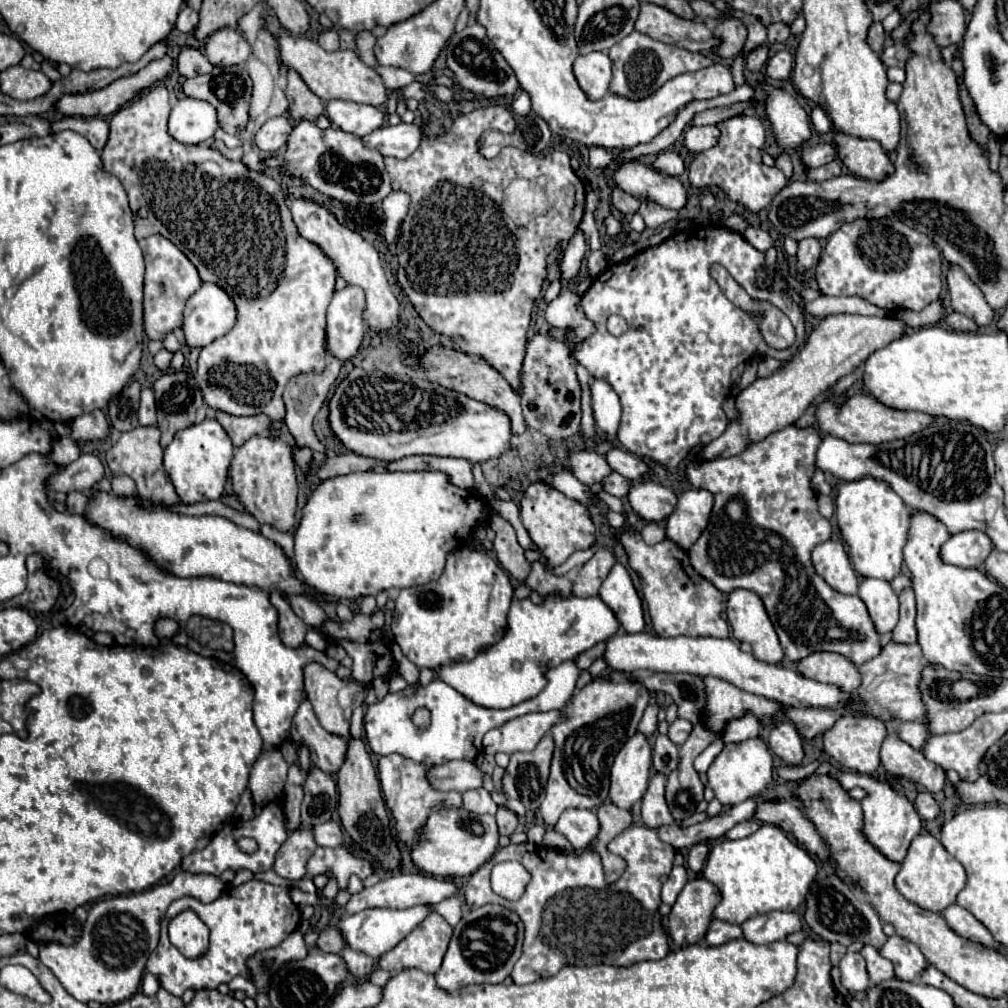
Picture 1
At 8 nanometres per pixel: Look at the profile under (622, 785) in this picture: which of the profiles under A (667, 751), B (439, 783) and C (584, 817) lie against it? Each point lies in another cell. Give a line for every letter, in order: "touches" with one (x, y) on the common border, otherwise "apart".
A: touches (651, 756)
B: apart
C: apart

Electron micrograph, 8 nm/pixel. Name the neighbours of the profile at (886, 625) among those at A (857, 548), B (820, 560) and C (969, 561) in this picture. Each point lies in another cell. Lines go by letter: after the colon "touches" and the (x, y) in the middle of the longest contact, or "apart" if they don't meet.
A: touches (877, 578)
B: touches (857, 586)
C: apart

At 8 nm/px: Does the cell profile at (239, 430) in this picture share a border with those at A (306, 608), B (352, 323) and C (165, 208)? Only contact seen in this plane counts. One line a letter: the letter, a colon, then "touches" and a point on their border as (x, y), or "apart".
A: apart
B: apart
C: touches (243, 415)

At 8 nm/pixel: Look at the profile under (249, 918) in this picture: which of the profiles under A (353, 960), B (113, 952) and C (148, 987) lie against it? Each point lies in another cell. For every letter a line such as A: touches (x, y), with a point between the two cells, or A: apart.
A: apart
B: touches (165, 915)
C: touches (156, 977)

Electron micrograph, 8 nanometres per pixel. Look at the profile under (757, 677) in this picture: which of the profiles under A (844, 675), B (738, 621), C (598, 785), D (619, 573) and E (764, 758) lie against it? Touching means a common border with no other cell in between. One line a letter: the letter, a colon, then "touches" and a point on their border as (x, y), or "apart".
A: touches (822, 682)
B: touches (764, 661)
C: touches (620, 671)
D: touches (633, 633)
E: apart

